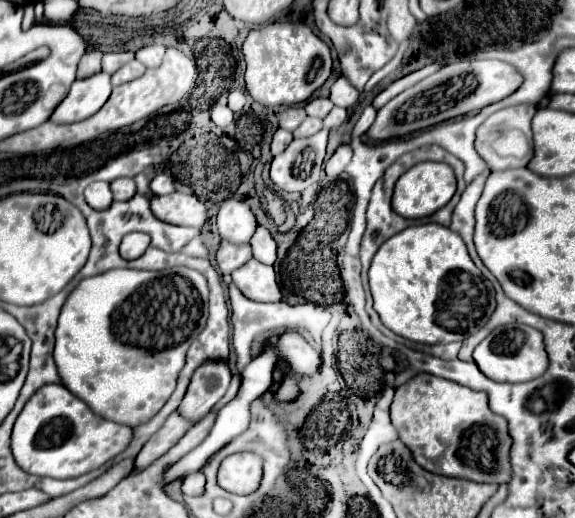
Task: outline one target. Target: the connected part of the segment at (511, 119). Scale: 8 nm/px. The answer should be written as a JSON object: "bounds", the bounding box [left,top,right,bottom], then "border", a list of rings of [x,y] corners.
{"bounds":[476,105,536,171],"border":[[[522,105],[522,107],[506,107],[502,111],[496,111],[490,115],[476,131],[476,153],[486,161],[490,171],[506,171],[516,167],[526,167],[532,159],[532,131],[530,123],[536,115],[534,105]]]}

